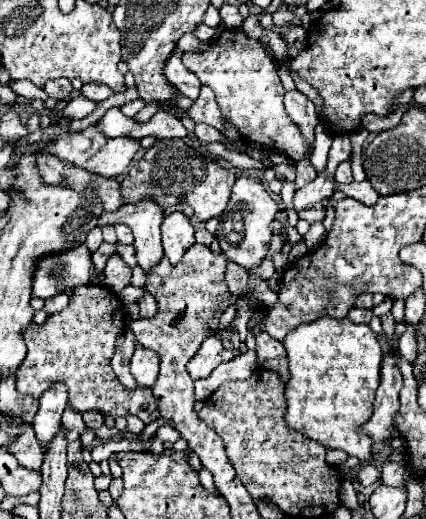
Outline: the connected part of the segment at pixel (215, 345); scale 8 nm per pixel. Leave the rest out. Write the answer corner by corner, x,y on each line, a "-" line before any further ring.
212,335
208,339
204,339
204,343
200,345
198,353
192,357
192,361
188,361
188,373
190,377
196,379
204,379
208,377
220,363
224,361
232,361
238,355
236,349
228,349
222,345
222,339
218,335

